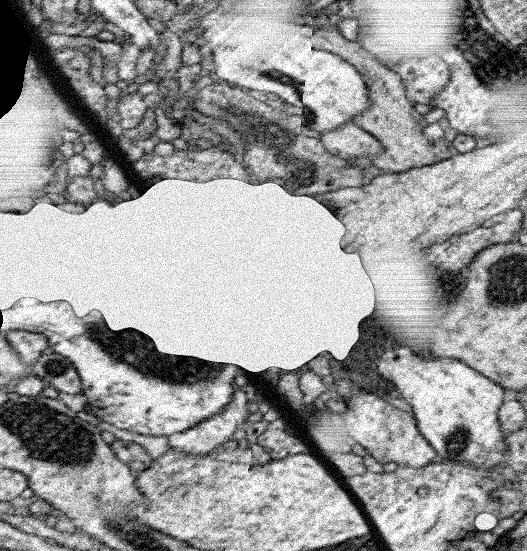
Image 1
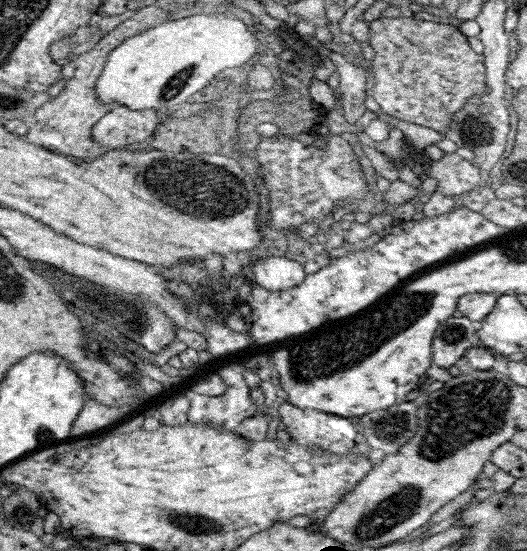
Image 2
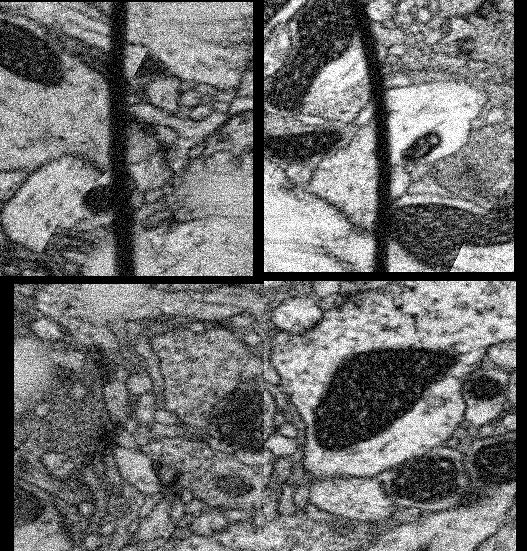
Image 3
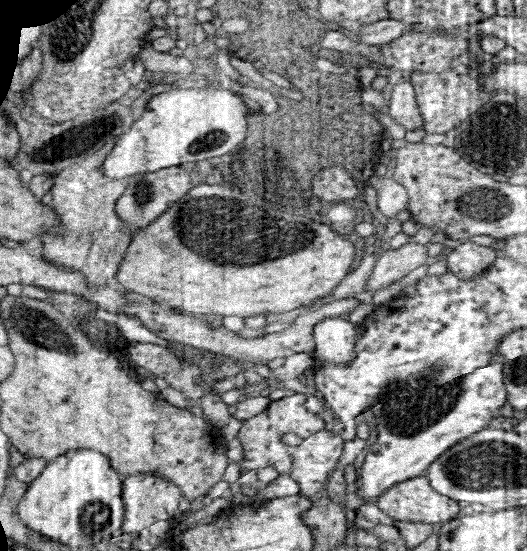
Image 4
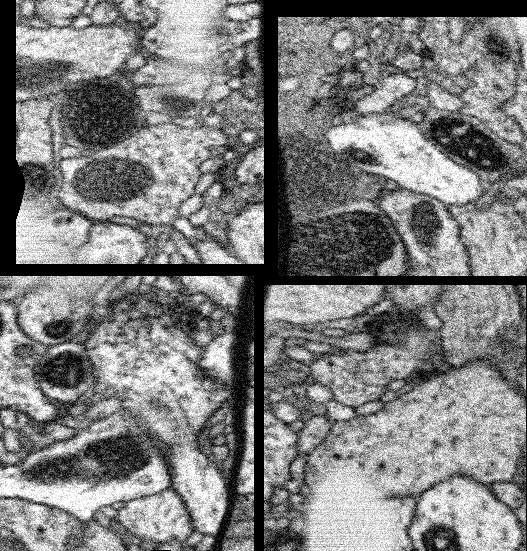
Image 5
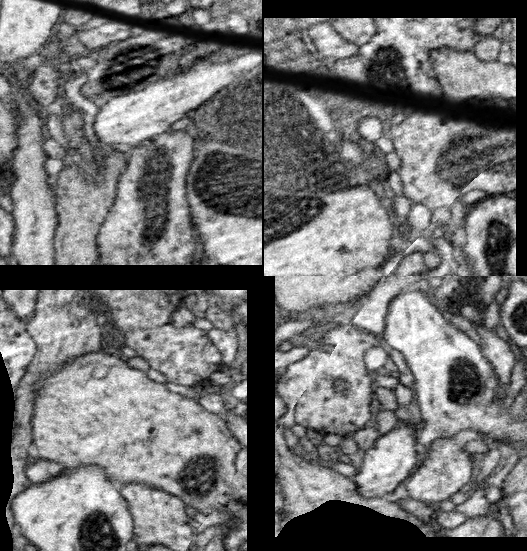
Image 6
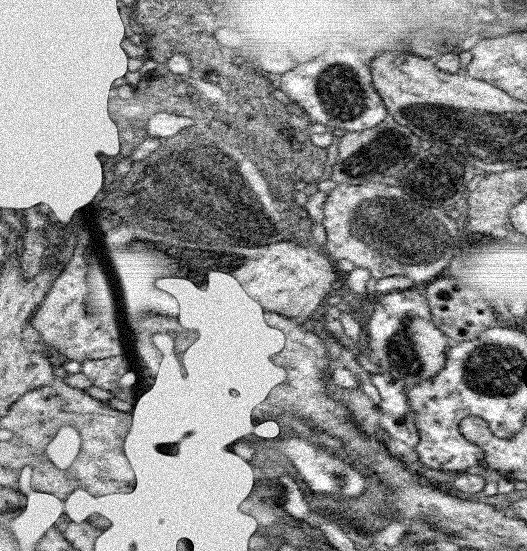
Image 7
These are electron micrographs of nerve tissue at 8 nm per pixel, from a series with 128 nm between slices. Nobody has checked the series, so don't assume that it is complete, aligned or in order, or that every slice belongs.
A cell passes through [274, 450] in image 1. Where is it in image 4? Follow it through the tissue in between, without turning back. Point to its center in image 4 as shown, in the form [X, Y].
[314, 454]

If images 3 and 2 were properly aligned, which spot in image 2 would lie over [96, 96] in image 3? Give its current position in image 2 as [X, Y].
[60, 323]

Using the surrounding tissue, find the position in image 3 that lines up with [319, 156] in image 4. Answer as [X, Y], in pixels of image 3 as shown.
[55, 428]

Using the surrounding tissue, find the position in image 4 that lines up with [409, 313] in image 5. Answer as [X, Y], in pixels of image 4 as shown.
[135, 304]

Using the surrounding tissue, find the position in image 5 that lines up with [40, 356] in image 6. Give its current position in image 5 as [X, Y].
[509, 387]

